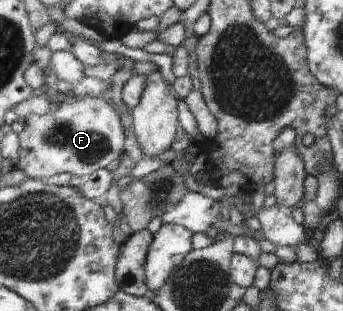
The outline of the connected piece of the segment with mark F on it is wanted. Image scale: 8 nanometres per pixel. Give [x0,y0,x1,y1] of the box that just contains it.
[18,91,126,179]

